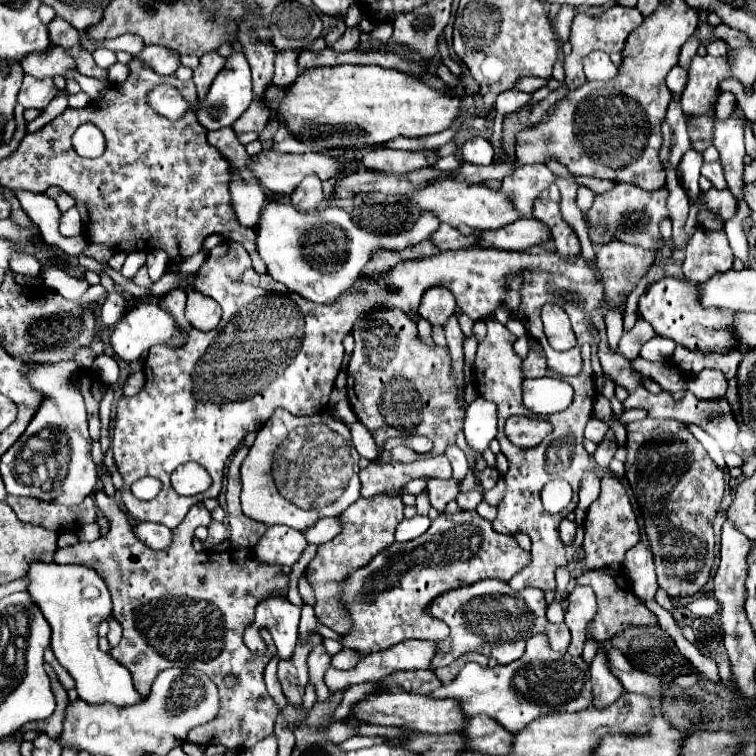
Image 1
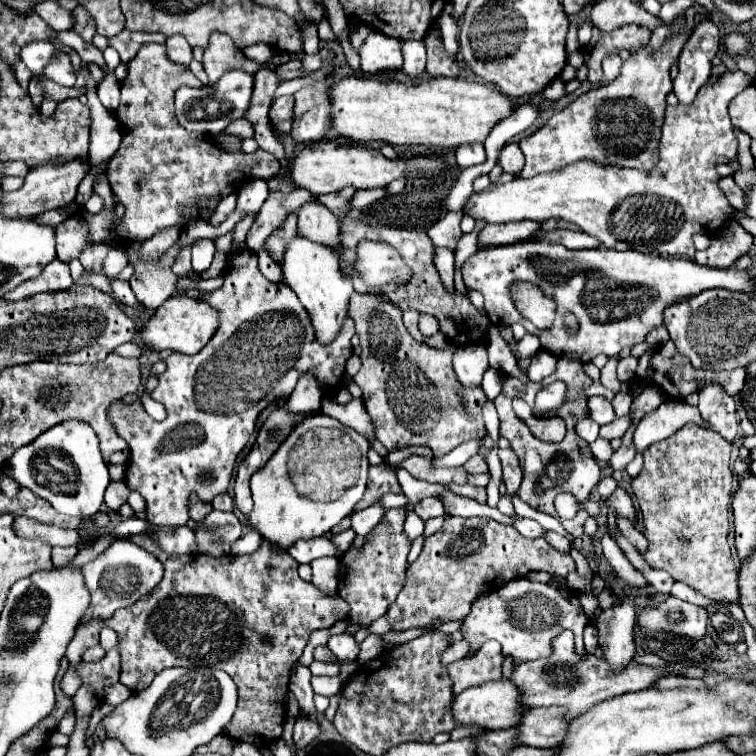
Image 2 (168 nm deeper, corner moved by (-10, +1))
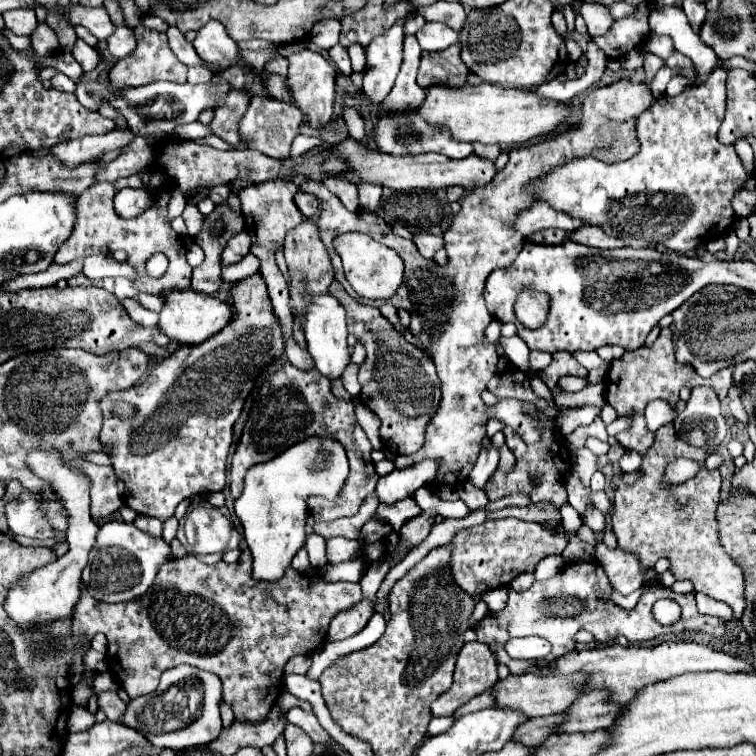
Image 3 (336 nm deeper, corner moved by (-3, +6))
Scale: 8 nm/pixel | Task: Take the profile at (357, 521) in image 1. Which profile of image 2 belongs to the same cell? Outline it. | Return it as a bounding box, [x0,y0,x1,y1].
[339,508,411,628]

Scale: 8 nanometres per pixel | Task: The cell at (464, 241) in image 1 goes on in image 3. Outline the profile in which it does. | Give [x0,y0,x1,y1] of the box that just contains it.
[514,201,584,237]

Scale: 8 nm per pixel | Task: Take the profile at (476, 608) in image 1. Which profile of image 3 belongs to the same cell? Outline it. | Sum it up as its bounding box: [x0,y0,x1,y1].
[476,559,728,675]

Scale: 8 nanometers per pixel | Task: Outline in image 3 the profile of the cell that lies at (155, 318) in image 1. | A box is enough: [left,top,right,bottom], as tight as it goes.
[160,289,232,345]

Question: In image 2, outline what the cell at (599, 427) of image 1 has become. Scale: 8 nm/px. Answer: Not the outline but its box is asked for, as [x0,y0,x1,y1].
[591,438,613,460]

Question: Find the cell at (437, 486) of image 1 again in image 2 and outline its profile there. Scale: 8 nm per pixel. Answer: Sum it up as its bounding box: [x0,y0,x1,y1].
[415,496,445,520]

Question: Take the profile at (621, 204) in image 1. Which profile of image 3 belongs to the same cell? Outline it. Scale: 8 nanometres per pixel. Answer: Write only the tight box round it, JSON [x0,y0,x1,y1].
[530,67,748,253]

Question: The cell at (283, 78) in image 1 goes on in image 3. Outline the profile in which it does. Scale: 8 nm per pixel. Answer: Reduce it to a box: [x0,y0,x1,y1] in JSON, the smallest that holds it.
[238,97,304,159]

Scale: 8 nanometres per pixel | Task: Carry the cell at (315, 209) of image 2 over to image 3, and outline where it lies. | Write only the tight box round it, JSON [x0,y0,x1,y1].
[284,219,334,329]

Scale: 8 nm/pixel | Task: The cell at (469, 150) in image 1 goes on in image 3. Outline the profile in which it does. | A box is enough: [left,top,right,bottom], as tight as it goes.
[372,35,472,159]

